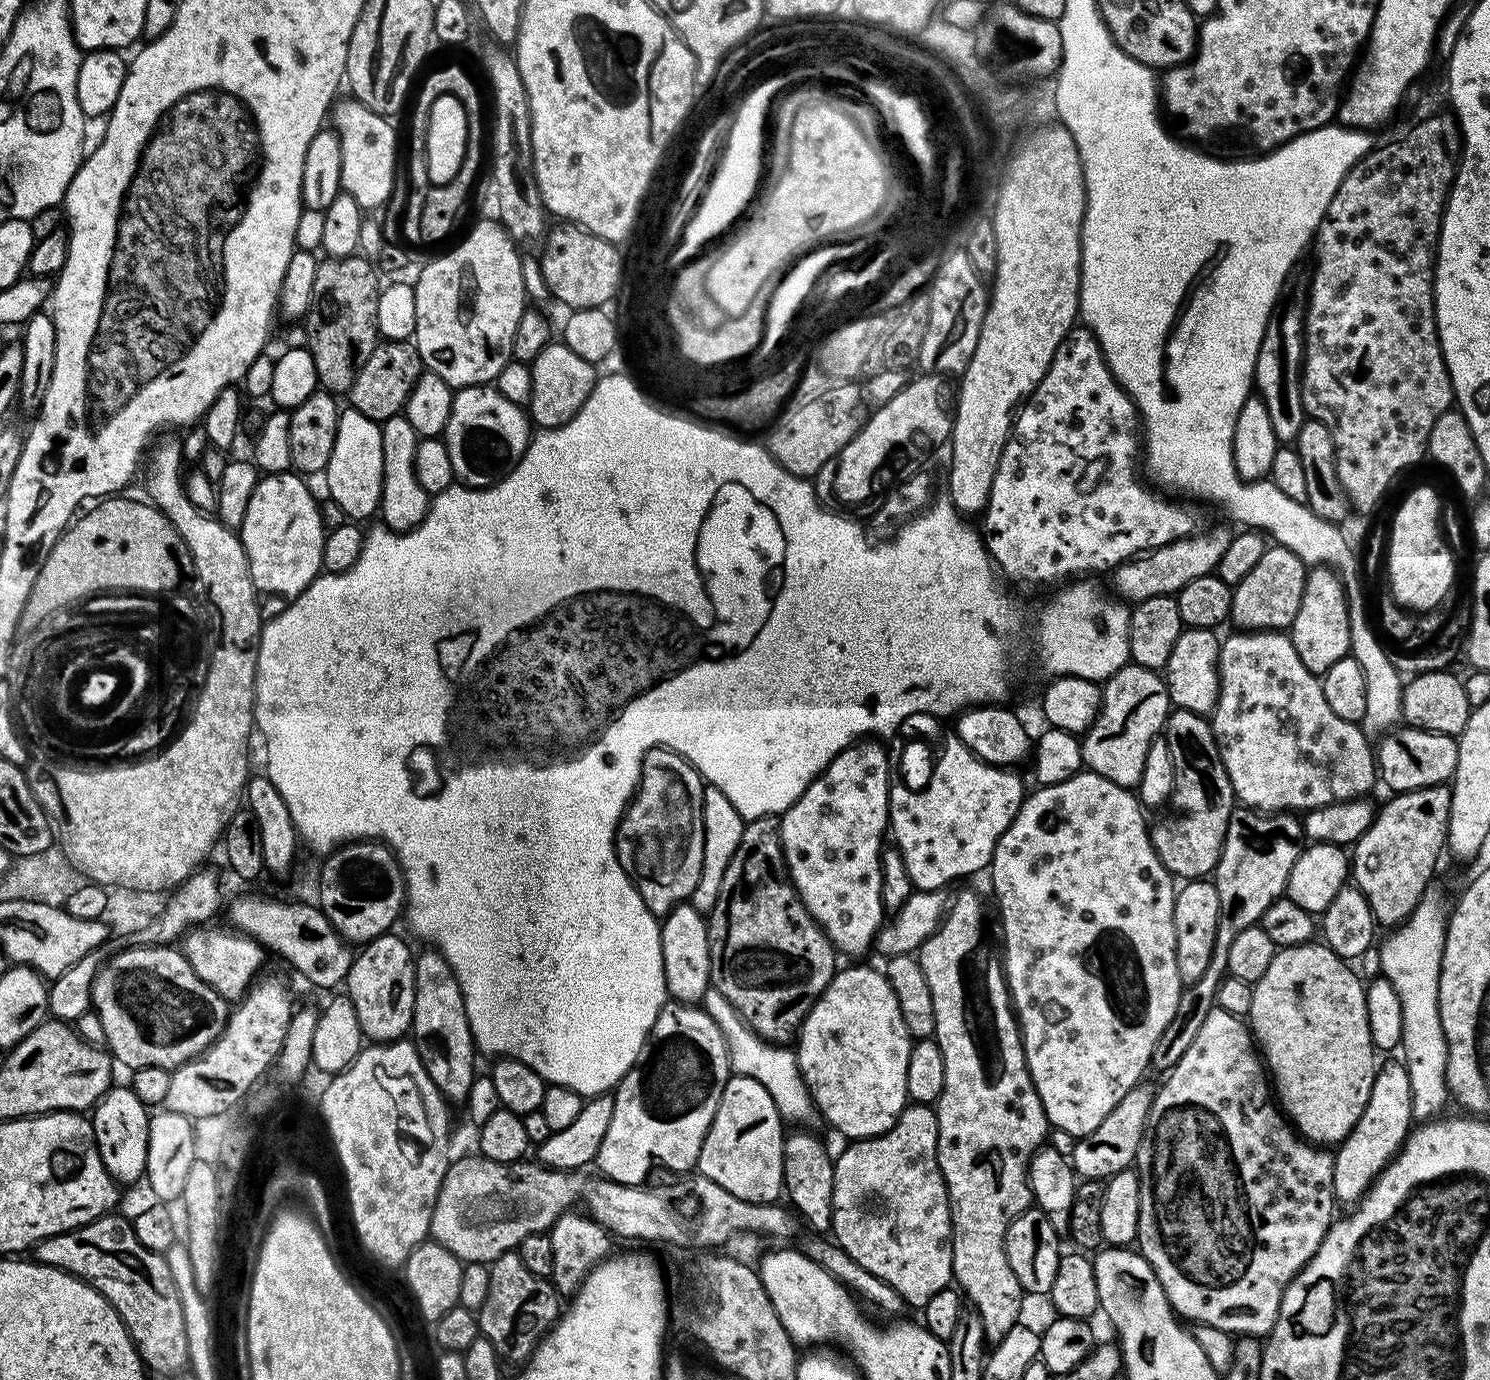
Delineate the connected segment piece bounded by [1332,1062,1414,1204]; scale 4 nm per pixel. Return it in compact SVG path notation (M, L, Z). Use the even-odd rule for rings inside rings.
M1403 1063L1388 1064L1379 1069L1370 1090L1370 1102L1354 1130L1344 1139L1334 1152L1334 1186L1332 1195L1337 1201L1352 1204L1363 1197L1374 1181L1391 1165L1392 1157L1400 1151L1413 1127L1412 1091L1408 1069Z

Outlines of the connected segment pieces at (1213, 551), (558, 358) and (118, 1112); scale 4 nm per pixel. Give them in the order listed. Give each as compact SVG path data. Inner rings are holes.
M1212 528L1209 532L1197 531L1182 540L1175 540L1162 548L1153 548L1147 554L1121 564L1111 573L1110 579L1125 596L1125 601L1139 602L1155 596L1177 594L1194 579L1211 576L1219 569L1222 554L1226 554L1233 535L1233 529L1228 528Z
M563 342L549 343L548 347L541 350L536 359L531 361L530 367L532 397L526 408L530 413L531 423L540 430L557 428L570 422L570 418L574 418L574 414L578 414L578 410L590 398L598 379L597 365L574 354L574 350L570 350Z
M109 1087L106 1095L91 1113L92 1129L96 1135L96 1148L109 1176L121 1185L132 1184L145 1175L148 1166L149 1109L132 1093L131 1087Z

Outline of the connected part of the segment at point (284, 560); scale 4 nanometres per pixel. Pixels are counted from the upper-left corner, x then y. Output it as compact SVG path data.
M295 471L264 474L259 477L246 506L246 518L238 529L257 593L301 596L321 575L326 525L320 519L320 504Z

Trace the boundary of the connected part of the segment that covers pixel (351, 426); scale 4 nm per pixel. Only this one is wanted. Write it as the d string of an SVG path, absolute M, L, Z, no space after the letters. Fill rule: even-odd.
M348 406L341 411L340 421L338 422L338 430L334 438L334 450L330 454L330 462L326 469L326 477L328 476L328 493L327 495L333 500L339 508L344 511L345 517L352 522L364 522L367 516L375 517L380 507L380 495L384 489L384 463L382 462L382 434L380 433L380 424L377 421L366 418L366 414L356 412L352 407Z

